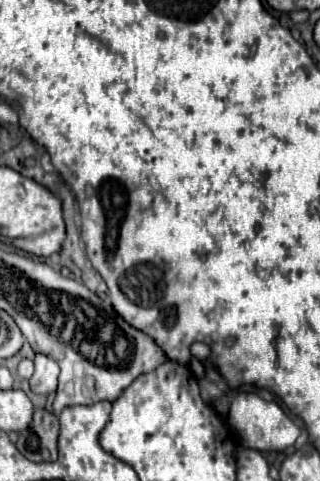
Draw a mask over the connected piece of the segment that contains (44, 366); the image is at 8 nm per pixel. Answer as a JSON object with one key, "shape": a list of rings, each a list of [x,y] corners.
{"shape":[[[35,355],[35,373],[29,379],[31,391],[43,395],[53,393],[57,389],[57,377],[59,377],[59,365],[45,355]]]}

